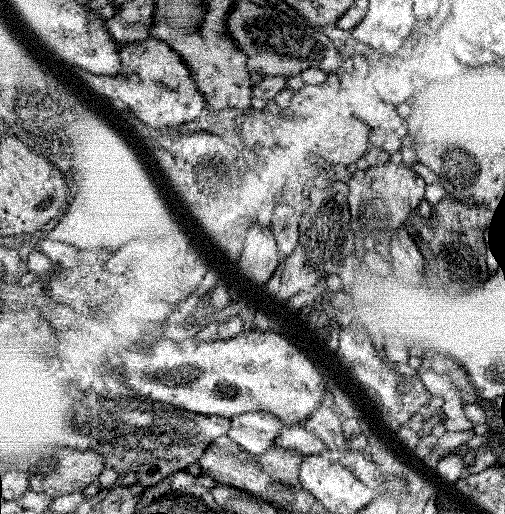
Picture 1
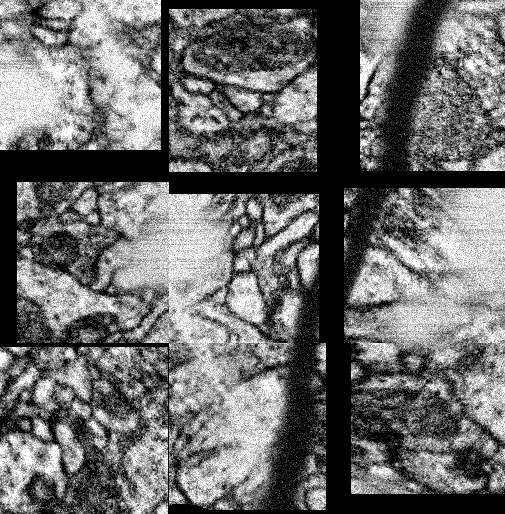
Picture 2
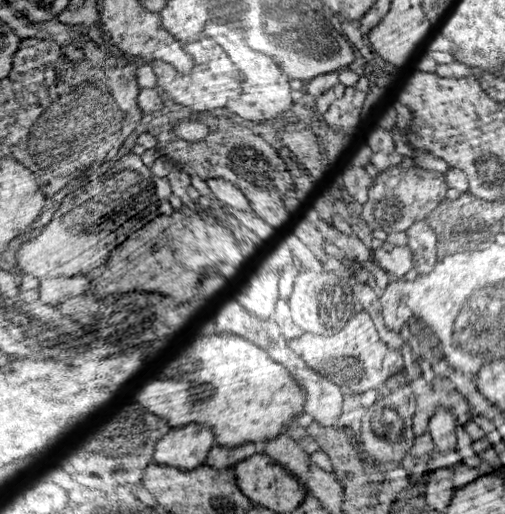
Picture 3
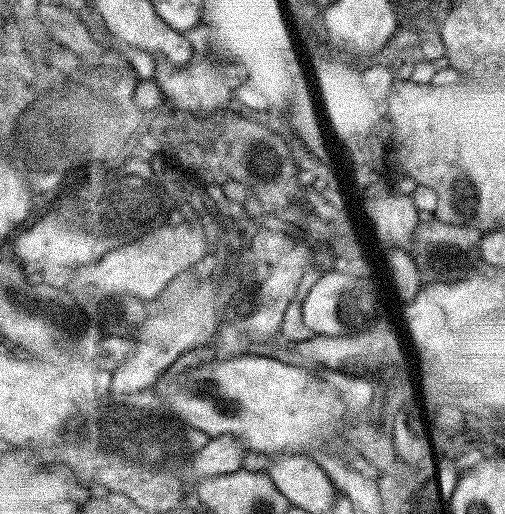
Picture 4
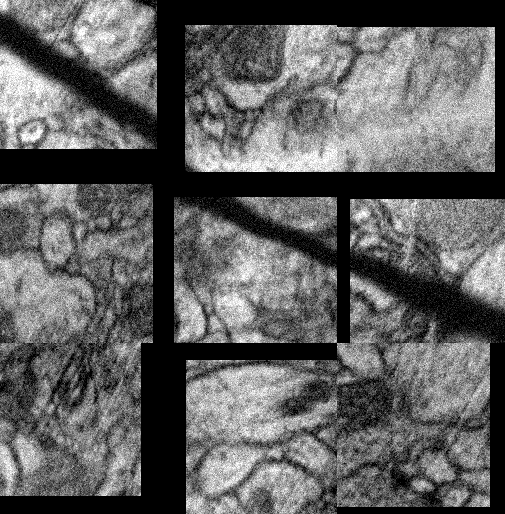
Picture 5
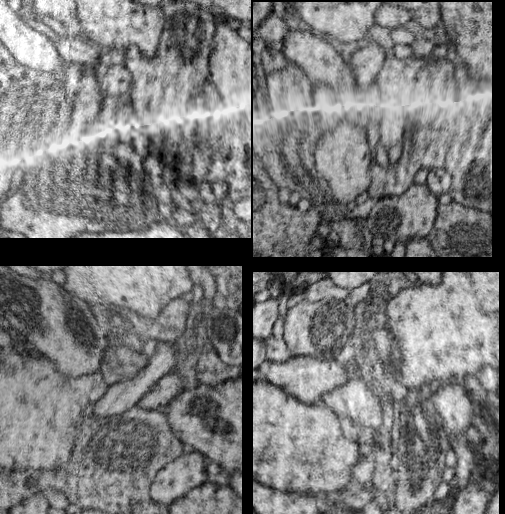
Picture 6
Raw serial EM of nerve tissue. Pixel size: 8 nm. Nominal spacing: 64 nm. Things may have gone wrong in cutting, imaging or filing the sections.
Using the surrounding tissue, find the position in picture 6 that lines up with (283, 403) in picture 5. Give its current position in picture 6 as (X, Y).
(222, 422)

